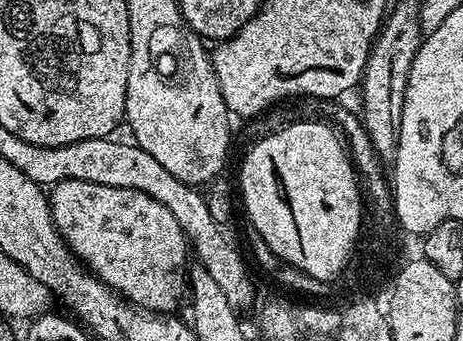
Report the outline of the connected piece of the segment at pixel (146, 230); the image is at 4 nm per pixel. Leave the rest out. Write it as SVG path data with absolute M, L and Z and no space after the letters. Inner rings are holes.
M60 181L55 183L53 187L49 188L48 198L50 201L50 212L54 218L56 229L62 234L62 240L73 251L79 263L88 268L89 274L97 276L97 279L102 284L109 286L111 290L125 297L135 308L141 309L143 312L177 312L174 310L177 309L178 302L184 299L188 291L188 262L186 263L188 244L186 242L186 234L180 229L180 225L176 225L176 217L172 217L172 213L168 213L168 209L164 209L164 205L160 205L160 201L152 201L152 197L148 197L148 193L140 193L136 189L120 189L112 185L96 185L88 181Z

